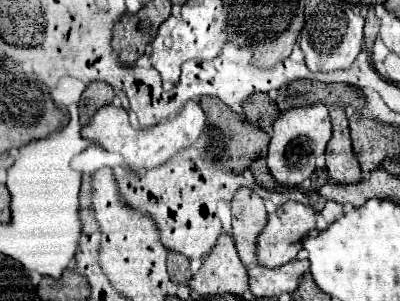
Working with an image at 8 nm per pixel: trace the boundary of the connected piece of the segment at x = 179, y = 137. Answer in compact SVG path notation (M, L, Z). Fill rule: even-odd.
M194 100L186 102L186 106L180 110L180 114L176 114L176 116L168 118L166 122L162 122L158 126L152 126L148 130L132 128L132 124L128 120L128 112L124 108L116 108L116 106L108 104L108 106L100 108L94 114L94 118L80 132L82 132L82 138L86 138L88 142L104 148L106 152L120 154L124 158L124 164L132 172L142 172L142 170L150 170L150 168L156 168L156 166L164 164L178 150L184 150L190 144L194 144L204 130L204 122L206 122L204 110Z

